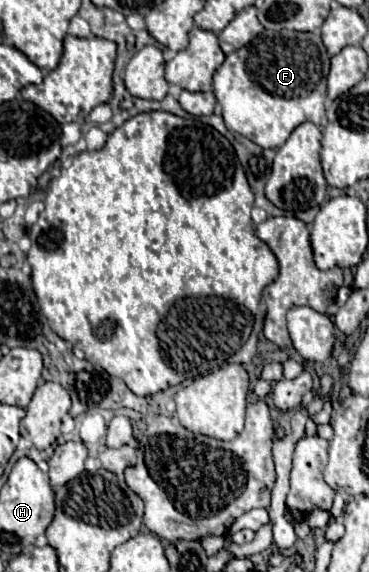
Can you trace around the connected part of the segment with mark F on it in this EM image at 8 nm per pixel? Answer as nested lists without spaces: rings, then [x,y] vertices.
[[[264,31],[254,37],[248,45],[226,55],[224,63],[214,71],[214,95],[222,107],[222,117],[228,129],[248,137],[260,147],[278,149],[286,143],[290,133],[304,121],[312,121],[318,127],[326,125],[326,73],[330,57],[318,33],[296,33],[296,31]]]

